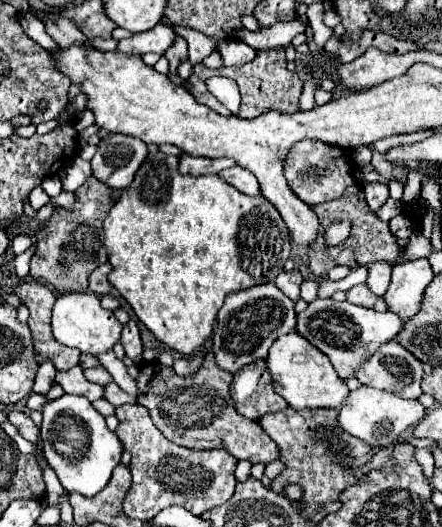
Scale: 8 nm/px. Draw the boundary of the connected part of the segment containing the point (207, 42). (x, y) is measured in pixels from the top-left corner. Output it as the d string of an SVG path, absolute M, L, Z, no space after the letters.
M163 17L161 23L175 29L175 33L187 41L191 63L201 63L217 47L217 41L213 41L213 37L205 37L203 33L197 33L197 29L185 29L183 25L173 25L167 17Z

